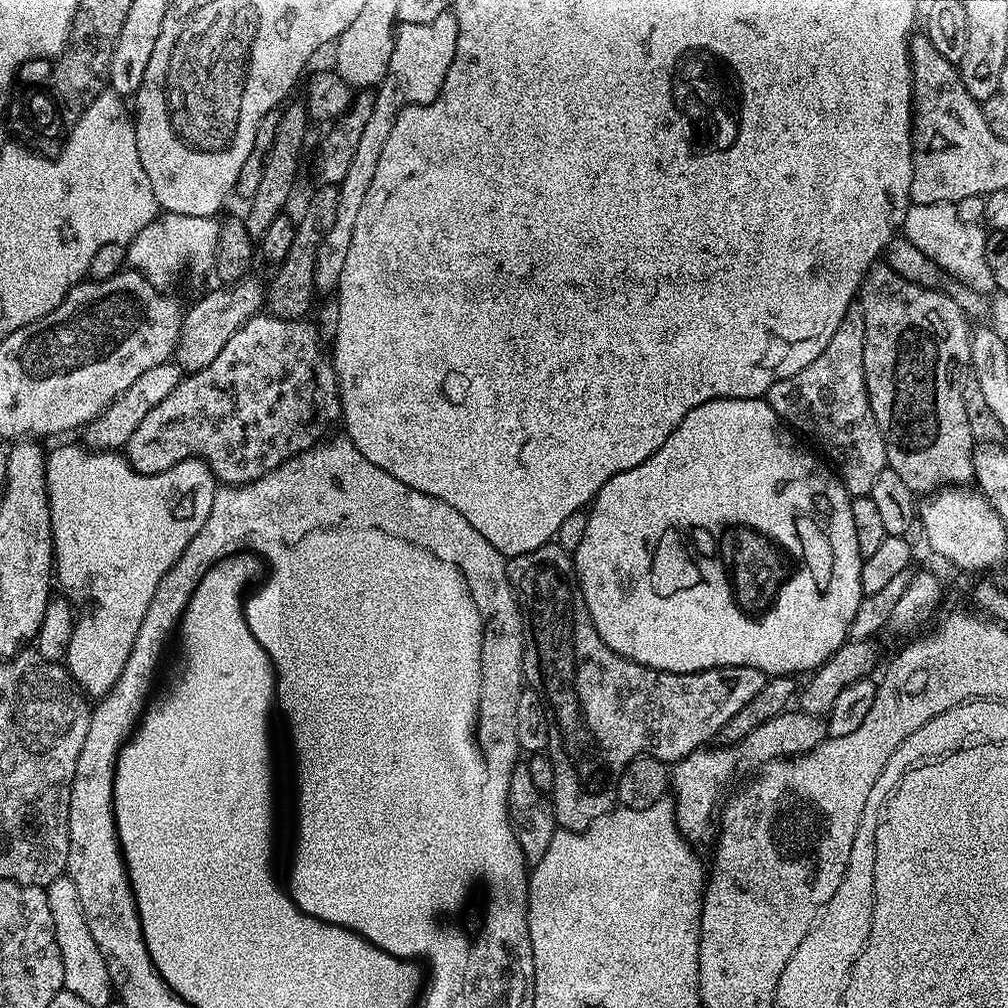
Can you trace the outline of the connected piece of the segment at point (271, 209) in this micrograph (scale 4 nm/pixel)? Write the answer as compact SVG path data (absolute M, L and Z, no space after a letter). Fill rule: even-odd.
M289 103L280 112L278 130L274 134L274 146L270 146L270 154L262 170L262 182L258 186L258 194L254 194L254 198L247 205L248 216L243 217L246 230L253 238L263 236L264 232L270 228L270 222L274 222L274 218L287 209L284 207L287 206L288 199L292 196L292 187L295 186L296 175L300 172L300 151L303 150L304 139L308 136L310 117L303 103L291 104Z

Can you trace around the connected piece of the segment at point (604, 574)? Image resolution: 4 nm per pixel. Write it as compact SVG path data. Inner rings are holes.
M751 396L711 400L690 410L674 434L670 434L646 462L614 474L614 478L598 490L596 499L587 509L588 521L576 544L576 552L574 548L574 563L576 581L580 584L586 610L590 610L594 630L598 630L602 642L606 642L610 650L654 670L704 672L708 668L750 666L770 677L811 673L824 665L848 640L850 622L854 614L858 614L858 606L865 597L862 590L864 557L860 555L858 537L854 535L852 497L835 471L823 459L815 460L795 438L767 399Z

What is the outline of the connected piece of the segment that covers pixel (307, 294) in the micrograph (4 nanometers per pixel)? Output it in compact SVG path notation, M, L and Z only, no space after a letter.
M320 186L317 189L308 204L308 209L301 214L300 220L298 216L295 221L296 237L286 253L286 258L281 264L275 265L273 272L276 273L273 274L272 281L266 284L267 311L283 320L305 319L313 311L318 300L314 282L314 258L318 254L318 246L322 238L330 230L330 226L334 226L334 214L338 214L340 190L336 186Z

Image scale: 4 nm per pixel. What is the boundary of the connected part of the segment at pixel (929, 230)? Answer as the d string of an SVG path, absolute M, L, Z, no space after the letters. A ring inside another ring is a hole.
M911 203L900 230L903 237L912 242L916 248L920 248L928 258L934 260L943 271L958 279L960 283L987 296L997 289L990 264L986 259L988 236L985 229L979 223L972 224L960 220L955 205Z

